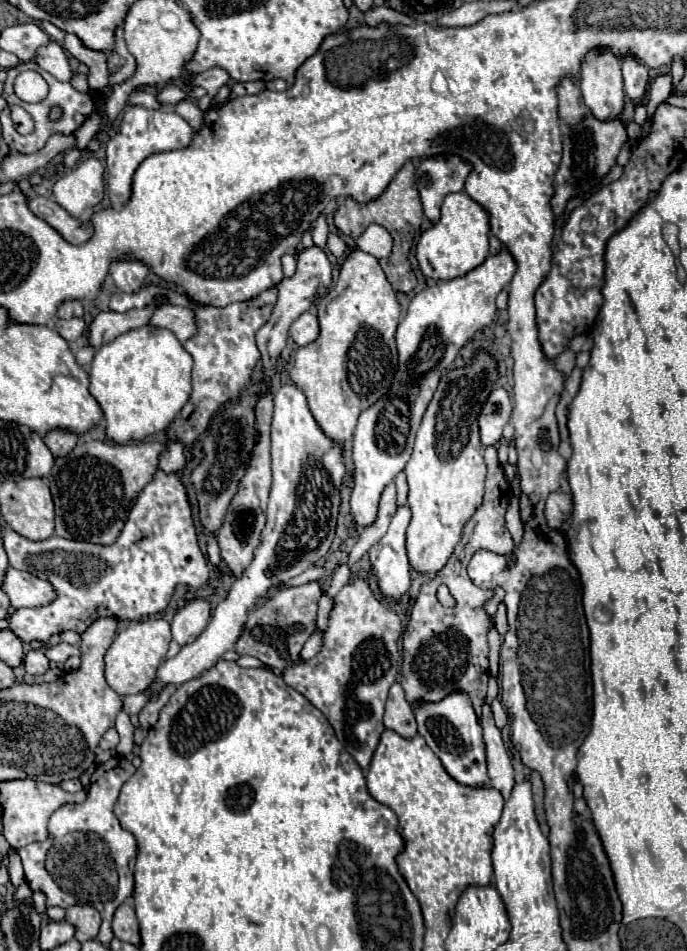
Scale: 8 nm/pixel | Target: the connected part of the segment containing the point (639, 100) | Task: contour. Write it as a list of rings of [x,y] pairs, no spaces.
[[[623,58],[621,60],[623,70],[623,84],[625,94],[633,104],[645,104],[647,102],[647,90],[649,90],[649,72],[647,68],[635,60],[635,58]]]

